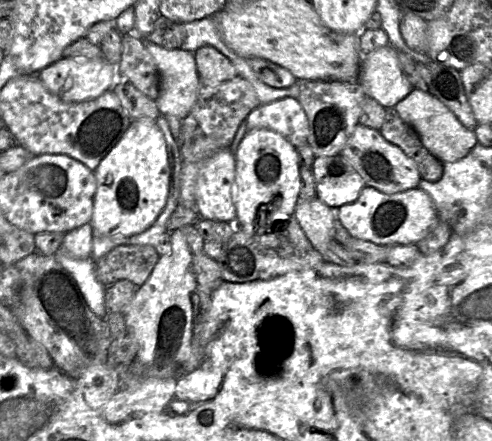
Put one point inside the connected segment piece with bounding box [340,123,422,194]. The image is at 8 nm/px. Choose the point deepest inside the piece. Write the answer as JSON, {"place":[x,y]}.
{"place":[382,165]}

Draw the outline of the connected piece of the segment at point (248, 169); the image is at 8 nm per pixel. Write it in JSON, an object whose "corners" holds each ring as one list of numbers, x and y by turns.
{"corners":[[269,129,249,131,236,150,235,160,234,204,240,230,246,234,256,234,262,218,272,223,270,230,273,230,294,217,300,198,300,158,287,139]]}

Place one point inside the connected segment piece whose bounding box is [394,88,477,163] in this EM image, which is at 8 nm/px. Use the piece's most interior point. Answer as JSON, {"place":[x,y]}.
{"place":[444,136]}

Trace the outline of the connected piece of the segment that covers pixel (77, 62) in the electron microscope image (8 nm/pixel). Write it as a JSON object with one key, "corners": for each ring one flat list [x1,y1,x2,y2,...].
{"corners":[[62,57,36,75,44,86,61,100,76,103,93,100,106,91,113,91,111,89,117,79,117,65,111,64,104,57,97,59]]}

